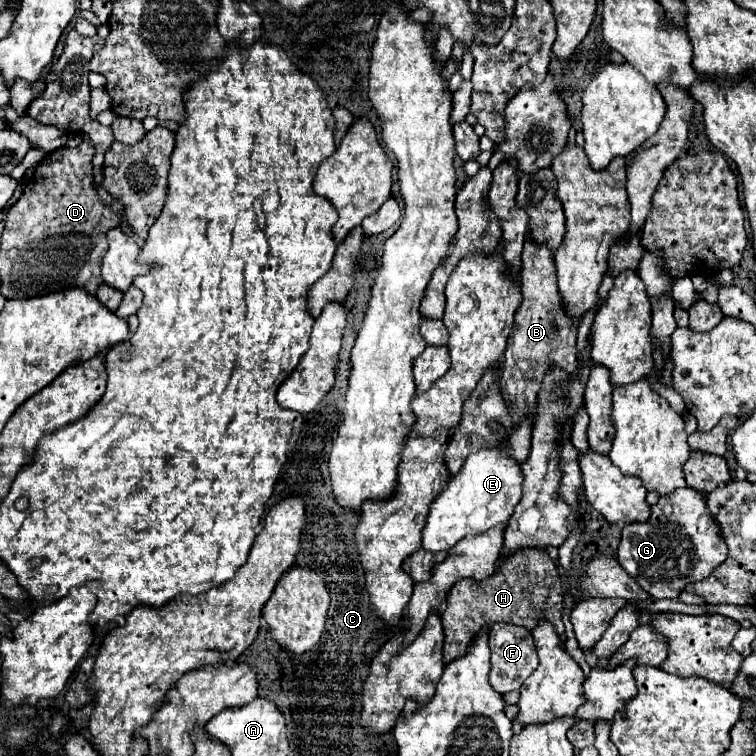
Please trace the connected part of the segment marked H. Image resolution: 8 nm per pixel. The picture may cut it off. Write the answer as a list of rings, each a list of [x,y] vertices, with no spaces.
[[[522,548],[516,550],[510,558],[502,558],[498,570],[482,580],[460,580],[450,590],[450,596],[446,600],[446,610],[442,614],[444,624],[444,664],[450,660],[456,660],[464,656],[470,642],[482,632],[482,628],[488,628],[496,622],[506,624],[520,624],[526,628],[536,626],[538,618],[544,618],[552,622],[562,642],[566,642],[564,636],[564,624],[562,624],[562,580],[560,574],[548,556],[546,550],[538,548]]]

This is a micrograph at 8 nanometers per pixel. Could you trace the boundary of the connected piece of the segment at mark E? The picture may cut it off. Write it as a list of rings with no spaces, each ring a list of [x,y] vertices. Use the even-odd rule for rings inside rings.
[[[500,446],[500,448],[484,448],[478,450],[474,454],[470,454],[460,470],[458,476],[454,476],[448,486],[444,488],[444,492],[432,502],[424,530],[422,530],[422,548],[428,552],[446,552],[450,550],[454,544],[458,544],[466,534],[482,534],[488,532],[492,526],[496,524],[506,524],[516,508],[516,504],[522,498],[522,470],[520,464],[512,458],[506,456],[508,448]]]

